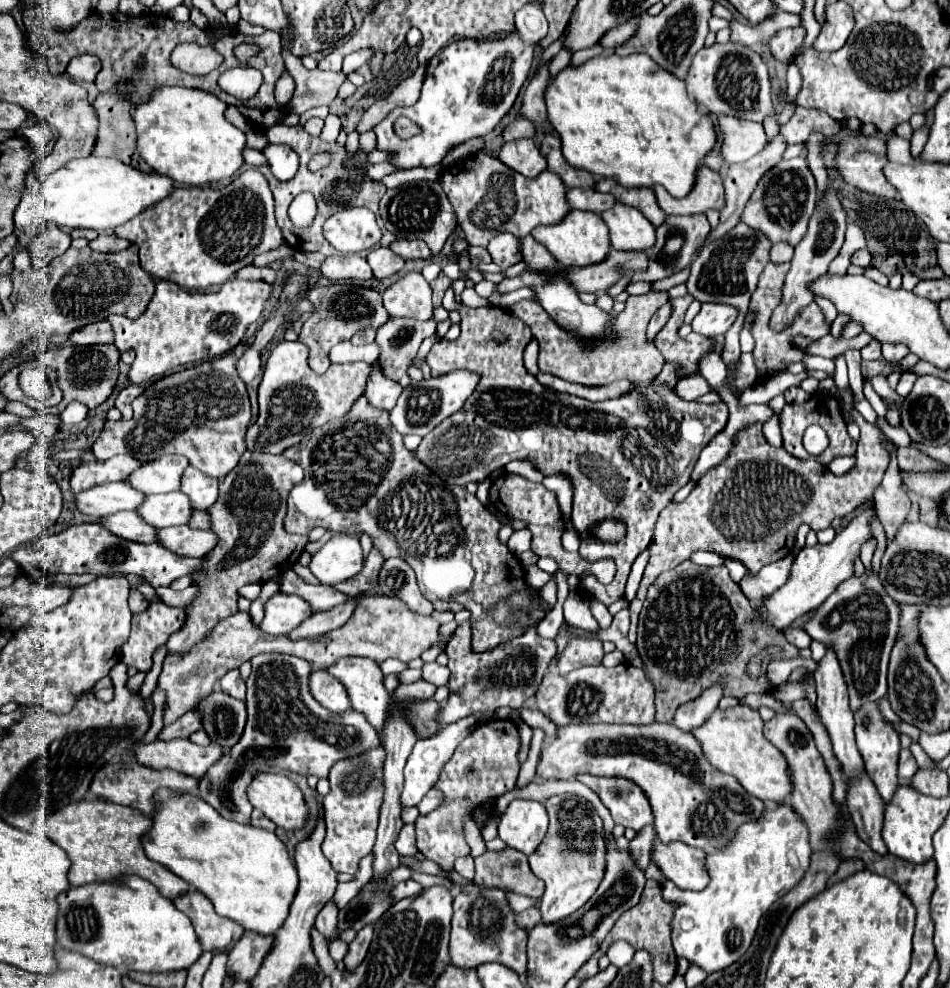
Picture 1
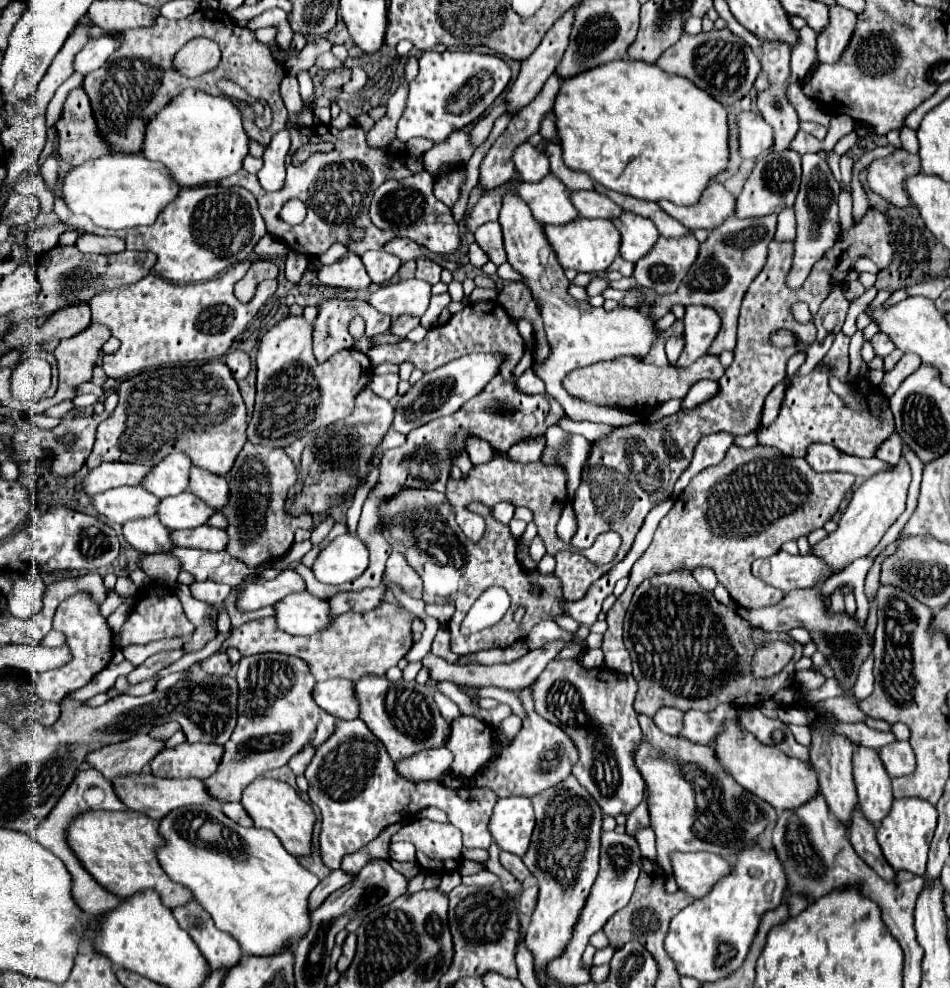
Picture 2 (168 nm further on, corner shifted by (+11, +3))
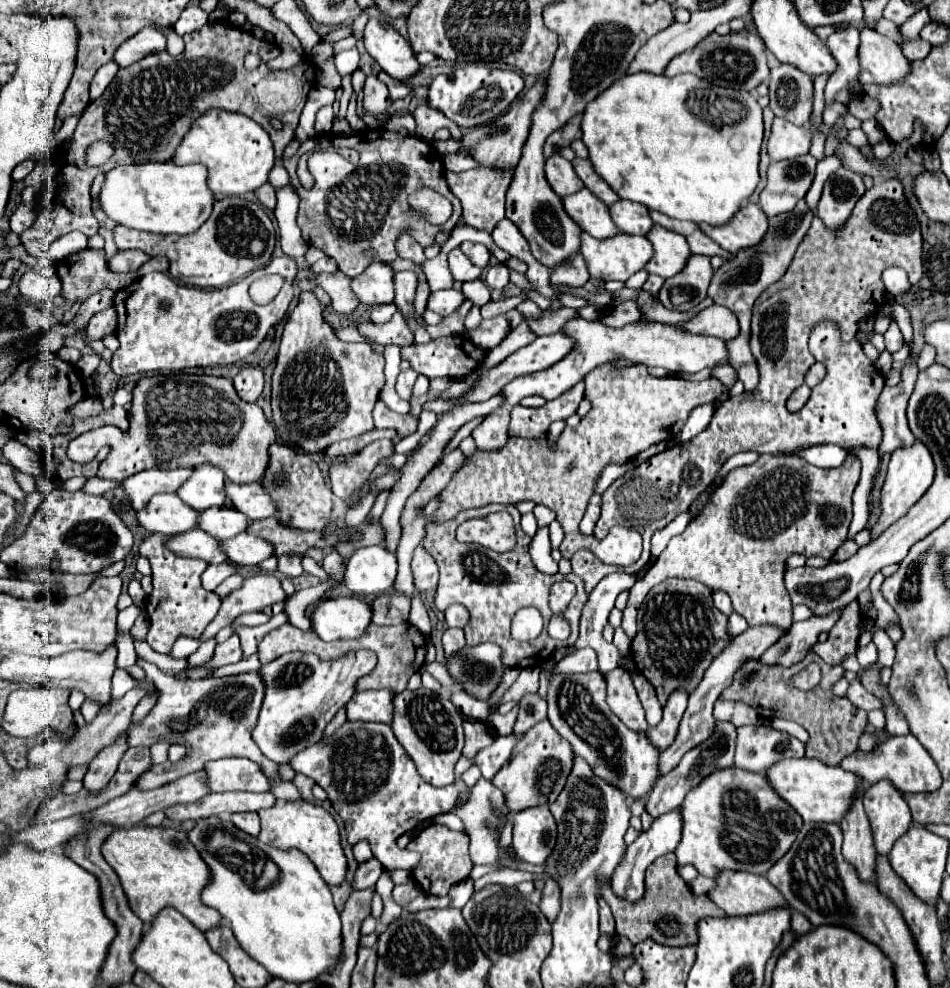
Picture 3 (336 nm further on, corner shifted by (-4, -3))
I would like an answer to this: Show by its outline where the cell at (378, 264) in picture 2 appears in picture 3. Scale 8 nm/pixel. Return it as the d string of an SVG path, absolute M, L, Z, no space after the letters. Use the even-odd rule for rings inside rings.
M404 270L404 272L396 272L394 276L394 286L396 286L396 298L394 304L398 306L398 310L402 312L402 316L406 318L406 322L410 326L426 326L424 320L418 318L416 310L414 310L414 296L416 296L416 284L418 284L418 276L412 270Z

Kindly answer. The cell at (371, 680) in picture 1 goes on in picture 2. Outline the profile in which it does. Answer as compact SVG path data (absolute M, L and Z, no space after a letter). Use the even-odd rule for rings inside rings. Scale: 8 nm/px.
M365 674L355 682L355 698L359 702L359 718L385 744L389 756L397 762L425 748L443 746L449 736L449 724L441 718L427 686L413 682L389 682L385 676Z

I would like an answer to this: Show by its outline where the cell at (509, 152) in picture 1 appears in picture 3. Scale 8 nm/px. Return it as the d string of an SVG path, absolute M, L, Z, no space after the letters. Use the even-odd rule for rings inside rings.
M554 154L552 158L546 160L546 178L552 190L556 190L556 194L560 196L576 194L578 190L584 188L584 182L576 176L572 162L562 158L560 154Z

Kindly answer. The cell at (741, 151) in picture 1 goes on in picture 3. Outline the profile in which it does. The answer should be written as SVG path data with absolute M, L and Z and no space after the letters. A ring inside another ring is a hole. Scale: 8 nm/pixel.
M786 118L774 120L772 134L768 140L768 152L774 162L804 156L810 152L810 144L812 132L808 126L796 126Z

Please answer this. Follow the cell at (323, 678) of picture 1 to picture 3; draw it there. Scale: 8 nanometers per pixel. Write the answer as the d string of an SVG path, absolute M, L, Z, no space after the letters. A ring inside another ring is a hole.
M392 690L356 692L354 698L346 704L346 710L348 710L348 720L392 724L394 692Z

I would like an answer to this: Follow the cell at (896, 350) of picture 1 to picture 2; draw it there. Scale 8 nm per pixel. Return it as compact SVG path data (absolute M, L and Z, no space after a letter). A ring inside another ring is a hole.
M877 332L873 338L871 338L871 344L873 344L873 350L879 358L885 358L889 356L893 350L895 350L895 344L889 336L885 336L883 332Z

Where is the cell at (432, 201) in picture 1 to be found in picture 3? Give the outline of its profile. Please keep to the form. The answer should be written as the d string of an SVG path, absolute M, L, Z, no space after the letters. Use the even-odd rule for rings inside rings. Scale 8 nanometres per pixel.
M462 242L460 248L464 250L464 254L476 264L476 266L482 266L486 268L488 266L488 260L490 260L490 252L484 244L476 244L476 242Z

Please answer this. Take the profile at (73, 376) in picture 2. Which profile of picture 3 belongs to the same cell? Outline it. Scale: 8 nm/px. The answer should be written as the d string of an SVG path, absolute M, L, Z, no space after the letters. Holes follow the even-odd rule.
M108 308L108 310L102 310L102 312L96 312L90 322L88 322L88 338L90 340L100 340L104 338L106 334L116 334L116 324L118 324L118 318L116 318L116 310L114 308Z

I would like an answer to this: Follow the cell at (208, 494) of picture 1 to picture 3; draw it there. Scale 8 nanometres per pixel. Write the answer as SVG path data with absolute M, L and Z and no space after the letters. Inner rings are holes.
M226 482L226 494L232 506L248 514L248 518L252 520L262 520L262 518L270 518L278 514L276 500L260 484L262 482L254 482L254 484Z

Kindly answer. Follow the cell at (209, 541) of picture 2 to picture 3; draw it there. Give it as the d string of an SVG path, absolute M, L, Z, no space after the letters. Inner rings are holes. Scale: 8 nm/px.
M238 534L236 538L230 538L228 542L220 542L224 546L224 552L228 554L228 560L238 566L256 566L262 560L274 556L274 544L256 538L254 534Z

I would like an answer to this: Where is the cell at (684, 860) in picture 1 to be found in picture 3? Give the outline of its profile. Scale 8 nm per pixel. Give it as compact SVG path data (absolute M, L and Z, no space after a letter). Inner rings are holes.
M724 870L716 882L718 886L708 896L728 916L748 916L774 908L790 908L786 898L764 876Z

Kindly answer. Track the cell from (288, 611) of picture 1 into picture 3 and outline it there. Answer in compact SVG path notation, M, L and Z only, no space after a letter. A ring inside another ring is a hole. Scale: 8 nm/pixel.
M338 596L320 602L312 614L312 628L326 642L360 638L370 624L372 606L354 596Z

